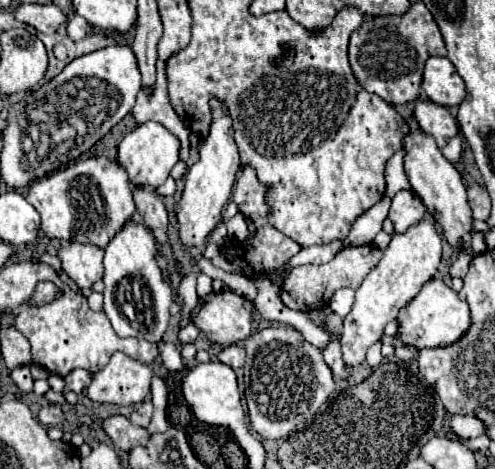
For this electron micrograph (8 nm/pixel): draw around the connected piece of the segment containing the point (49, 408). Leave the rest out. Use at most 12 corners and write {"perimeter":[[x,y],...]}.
{"perimeter":[[58,404],[42,406],[38,418],[46,426],[64,422]]}

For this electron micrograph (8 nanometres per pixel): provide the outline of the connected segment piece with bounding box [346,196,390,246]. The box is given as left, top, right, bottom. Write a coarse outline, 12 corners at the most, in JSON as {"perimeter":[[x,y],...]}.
{"perimeter":[[384,196],[352,226],[346,244],[370,244],[382,230],[390,198]]}

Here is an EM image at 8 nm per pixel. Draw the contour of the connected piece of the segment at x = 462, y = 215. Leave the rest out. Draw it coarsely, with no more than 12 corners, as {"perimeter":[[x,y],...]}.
{"perimeter":[[406,134],[412,190],[448,244],[470,250],[466,186],[434,138]]}

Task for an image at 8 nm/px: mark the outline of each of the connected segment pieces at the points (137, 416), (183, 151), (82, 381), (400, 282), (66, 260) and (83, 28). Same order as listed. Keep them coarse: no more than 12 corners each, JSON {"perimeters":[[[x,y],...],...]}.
{"perimeters":[[[142,402],[132,412],[132,422],[148,426],[152,418],[152,402]],[[166,62],[156,82],[140,89],[132,114],[138,124],[154,120],[180,140],[188,158],[190,130],[170,106]],[[72,370],[66,388],[80,394],[92,382],[88,370]],[[428,220],[392,236],[356,290],[340,342],[346,366],[366,360],[440,266]],[[70,242],[60,248],[62,270],[90,288],[102,280],[104,250]],[[72,14],[66,26],[74,42],[82,40],[90,28],[82,16]]]}

